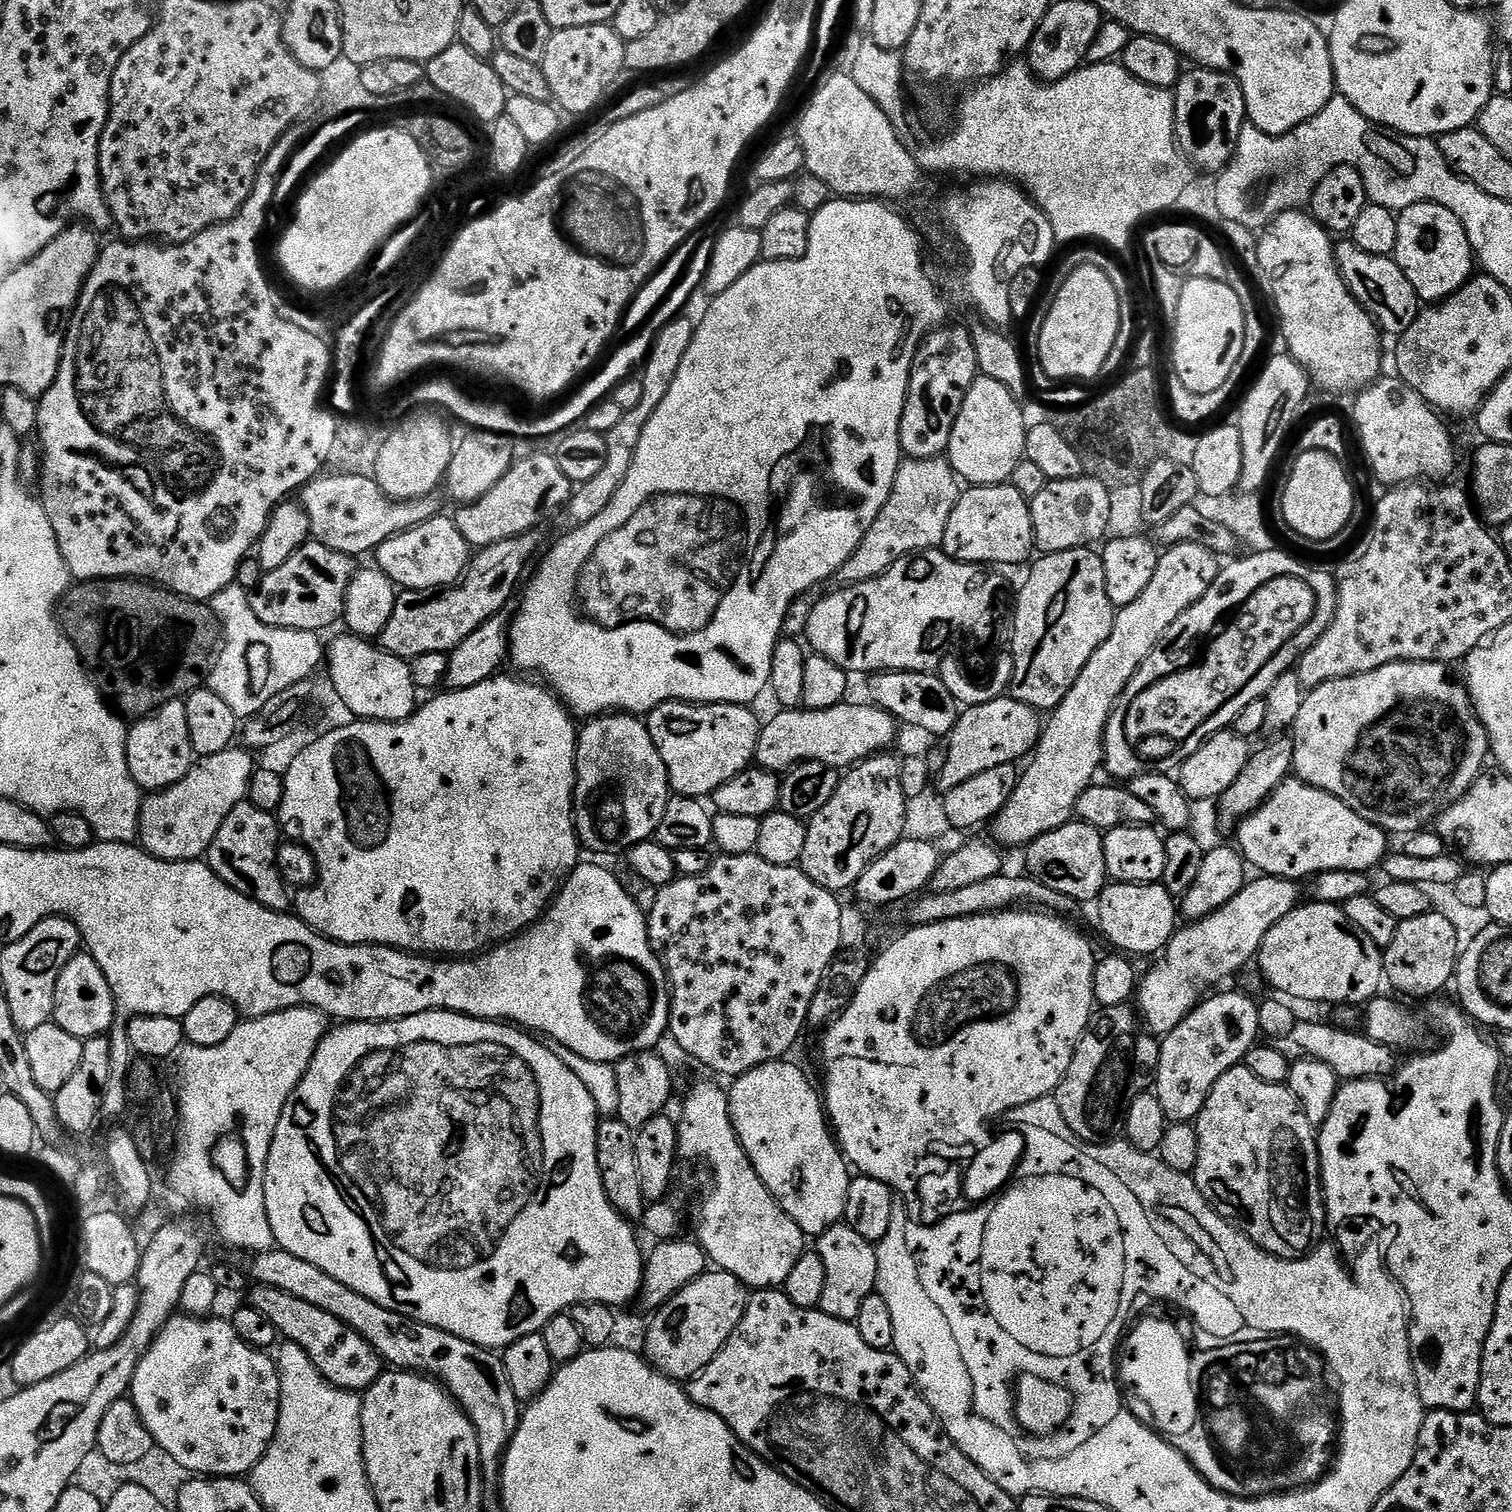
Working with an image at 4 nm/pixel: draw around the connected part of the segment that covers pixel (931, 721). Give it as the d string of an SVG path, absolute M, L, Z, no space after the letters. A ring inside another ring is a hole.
M877 672L870 679L872 704L886 710L901 725L921 728L932 736L947 737L958 722L962 705L932 672Z

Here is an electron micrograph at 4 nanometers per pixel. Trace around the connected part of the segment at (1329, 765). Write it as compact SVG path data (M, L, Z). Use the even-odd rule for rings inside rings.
M1403 660L1397 664L1387 664L1378 670L1370 670L1366 674L1328 680L1322 686L1311 689L1305 695L1302 710L1298 710L1296 723L1290 729L1290 735L1294 742L1292 771L1295 779L1306 782L1318 790L1330 793L1342 802L1346 802L1346 806L1350 806L1350 810L1354 810L1362 818L1366 818L1366 822L1384 829L1389 834L1395 834L1395 832L1411 834L1427 829L1443 809L1450 807L1454 802L1458 802L1458 798L1462 798L1462 794L1466 794L1466 790L1470 790L1472 783L1485 771L1484 759L1489 759L1490 756L1488 735L1480 720L1476 705L1473 704L1472 698L1463 683L1457 677L1455 680L1448 671L1450 668L1446 664Z

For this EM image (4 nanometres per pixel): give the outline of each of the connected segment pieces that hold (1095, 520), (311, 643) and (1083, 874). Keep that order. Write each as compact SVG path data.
M1087 474L1069 480L1049 480L1042 494L1030 501L1035 547L1041 553L1047 554L1096 546L1096 543L1099 545L1109 535L1112 496L1113 493L1105 484Z
M239 583L213 596L210 607L222 625L222 647L212 665L210 687L238 718L256 716L280 691L309 679L325 659L326 648L317 633L266 626L254 614L249 589L239 588Z
M1069 822L1058 830L1050 830L1042 834L1033 844L1027 845L1028 868L1033 880L1042 882L1042 886L1050 886L1050 890L1058 890L1058 894L1066 894L1073 902L1100 899L1100 892L1109 883L1106 870L1106 850L1104 849L1105 833L1099 828Z

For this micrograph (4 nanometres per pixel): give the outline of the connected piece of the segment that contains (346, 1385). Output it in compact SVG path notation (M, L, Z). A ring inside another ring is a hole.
M263 1286L253 1287L249 1294L247 1303L253 1308L262 1310L270 1322L280 1332L285 1341L302 1346L318 1366L318 1370L330 1384L336 1388L344 1388L348 1392L363 1393L374 1381L385 1371L386 1365L380 1356L350 1326L346 1326L334 1314L326 1314L326 1310L318 1310L318 1306L310 1306L310 1302L302 1302L302 1298L294 1298L294 1294L286 1294L286 1290L277 1288L265 1288Z

